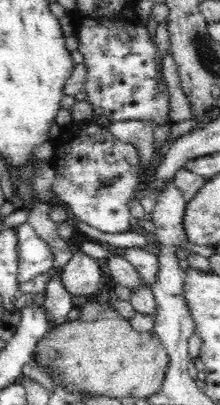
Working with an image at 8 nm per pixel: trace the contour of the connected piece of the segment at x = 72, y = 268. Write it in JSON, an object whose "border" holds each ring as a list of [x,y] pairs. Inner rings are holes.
{"border":[[[79,246],[60,273],[63,285],[77,301],[85,297],[95,297],[102,290],[103,271],[100,262],[85,255]]]}

